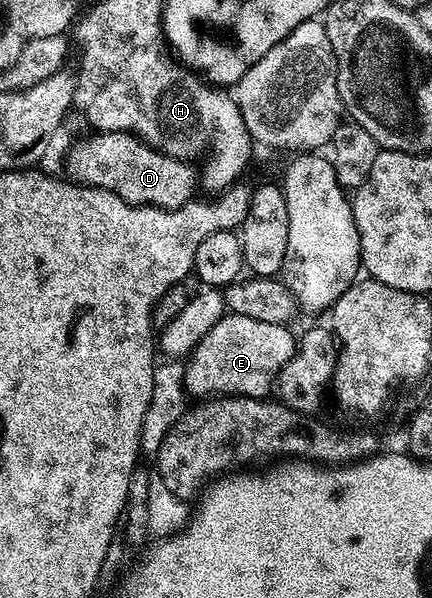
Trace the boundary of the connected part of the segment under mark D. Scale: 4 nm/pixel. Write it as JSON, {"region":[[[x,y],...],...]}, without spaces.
{"region":[[[98,132],[90,135],[94,136],[86,136],[83,140],[76,141],[66,156],[65,175],[73,183],[85,184],[87,188],[103,188],[116,194],[124,202],[140,204],[148,208],[179,208],[189,204],[195,195],[194,174],[187,161],[165,156],[128,132]]]}

